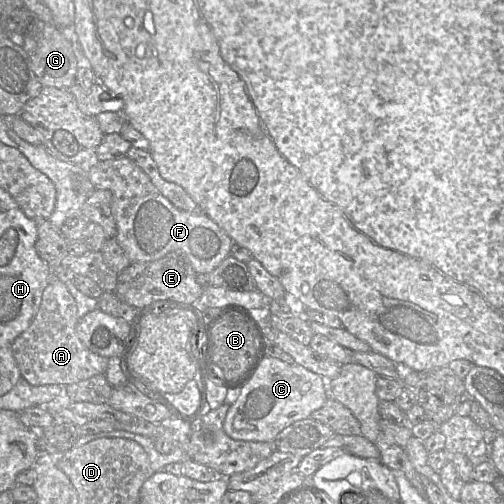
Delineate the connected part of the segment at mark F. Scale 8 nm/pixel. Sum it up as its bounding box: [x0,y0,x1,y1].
[87,157,233,274]

